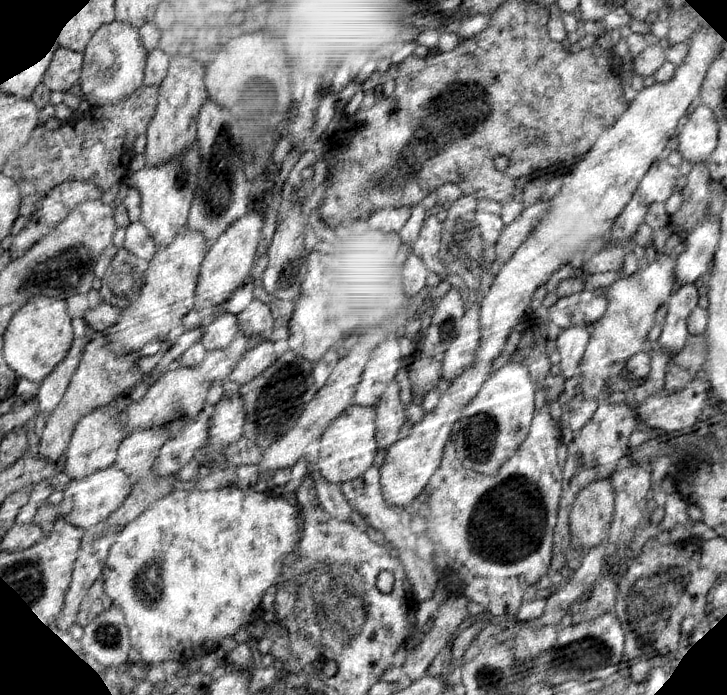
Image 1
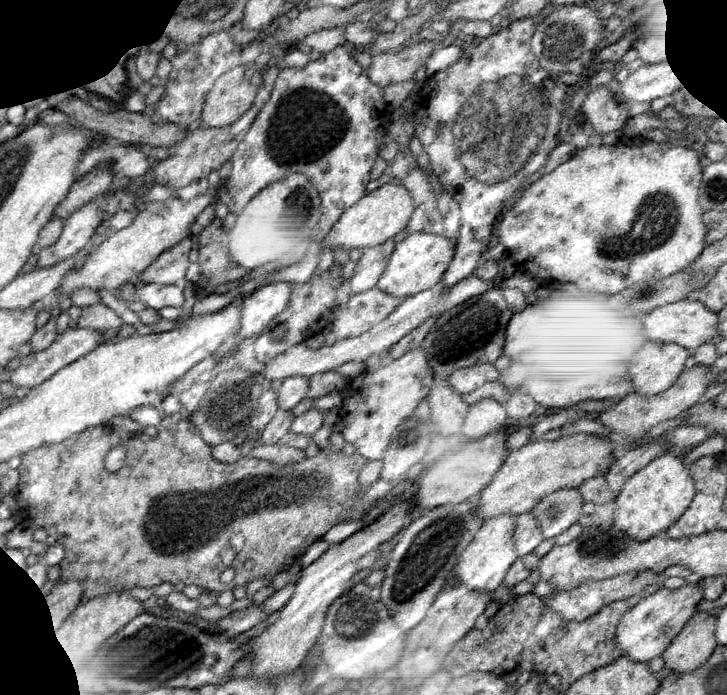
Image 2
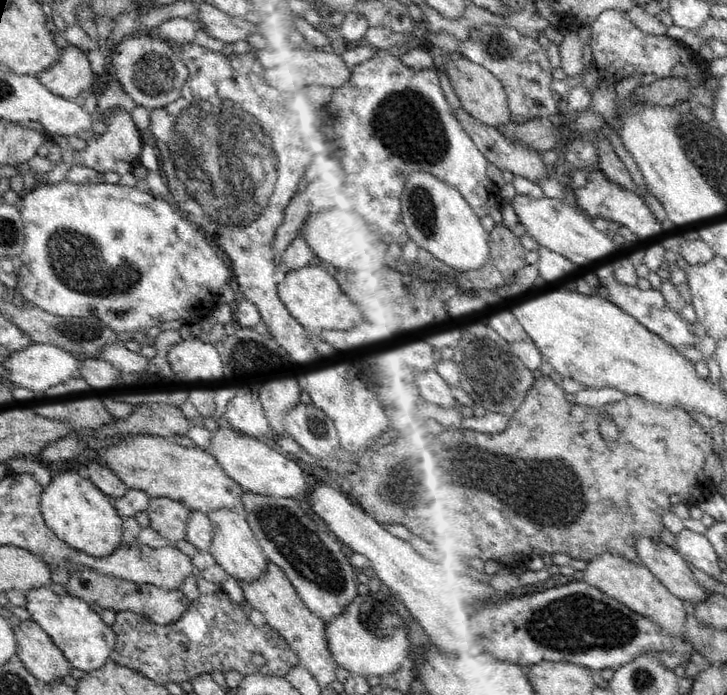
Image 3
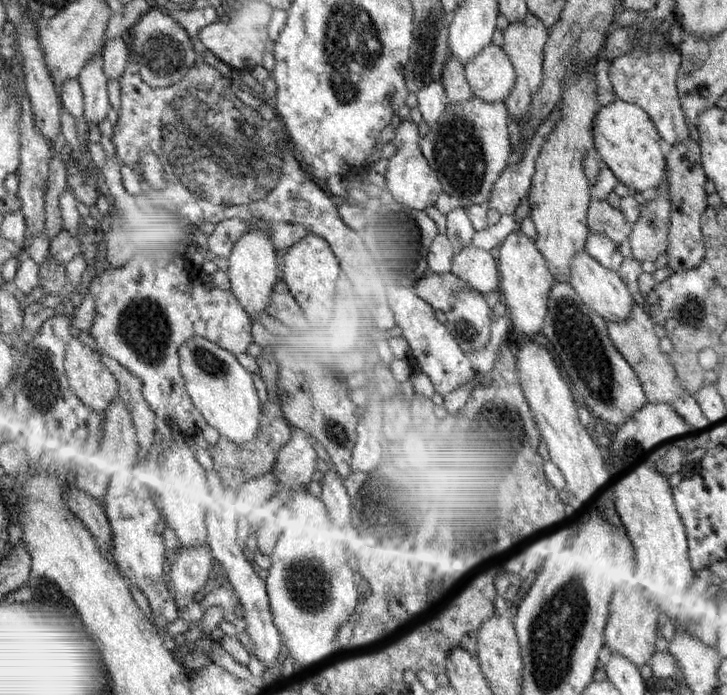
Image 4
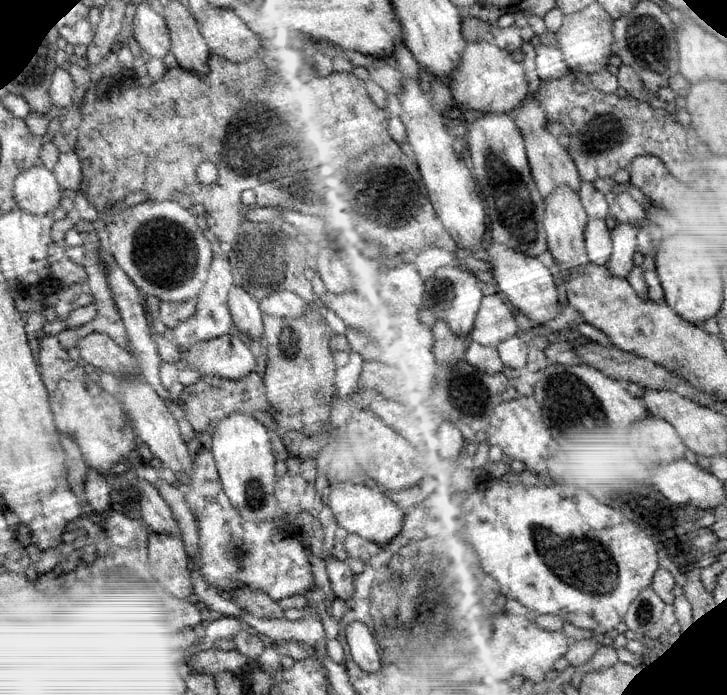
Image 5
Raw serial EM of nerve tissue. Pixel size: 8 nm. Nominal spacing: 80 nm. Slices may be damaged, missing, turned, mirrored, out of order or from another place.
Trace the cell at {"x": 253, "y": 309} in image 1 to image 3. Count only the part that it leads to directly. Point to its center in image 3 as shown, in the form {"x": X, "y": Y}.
{"x": 282, "y": 391}

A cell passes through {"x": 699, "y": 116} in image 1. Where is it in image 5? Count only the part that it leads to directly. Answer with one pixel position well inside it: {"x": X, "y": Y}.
{"x": 36, "y": 192}

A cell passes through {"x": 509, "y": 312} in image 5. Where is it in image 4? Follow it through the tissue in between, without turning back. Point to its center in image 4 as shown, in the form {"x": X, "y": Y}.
{"x": 473, "y": 266}

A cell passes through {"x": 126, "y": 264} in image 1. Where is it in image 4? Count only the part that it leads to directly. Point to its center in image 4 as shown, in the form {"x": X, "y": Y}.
{"x": 602, "y": 219}

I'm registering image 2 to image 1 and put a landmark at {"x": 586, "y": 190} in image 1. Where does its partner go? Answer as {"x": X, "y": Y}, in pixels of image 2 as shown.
{"x": 93, "y": 398}

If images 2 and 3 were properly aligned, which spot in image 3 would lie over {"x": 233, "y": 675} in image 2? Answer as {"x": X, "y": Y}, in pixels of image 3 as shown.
{"x": 500, "y": 651}

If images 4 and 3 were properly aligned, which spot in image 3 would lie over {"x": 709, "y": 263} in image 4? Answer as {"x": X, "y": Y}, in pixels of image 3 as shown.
{"x": 169, "y": 633}

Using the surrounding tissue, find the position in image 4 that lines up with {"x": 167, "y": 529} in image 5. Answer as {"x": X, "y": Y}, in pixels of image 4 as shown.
{"x": 114, "y": 396}

